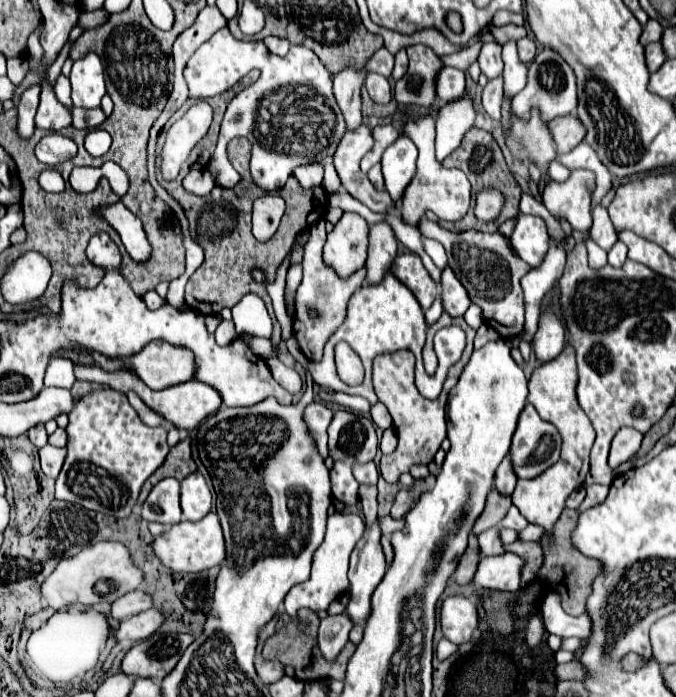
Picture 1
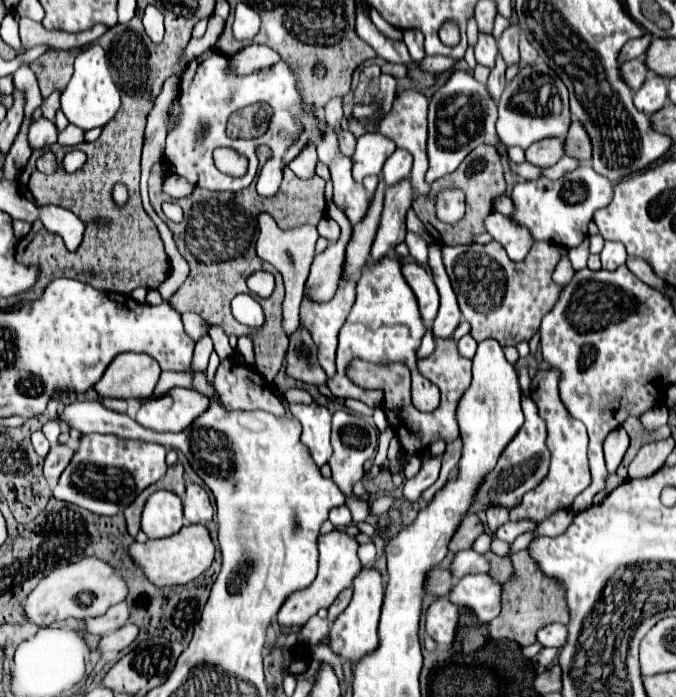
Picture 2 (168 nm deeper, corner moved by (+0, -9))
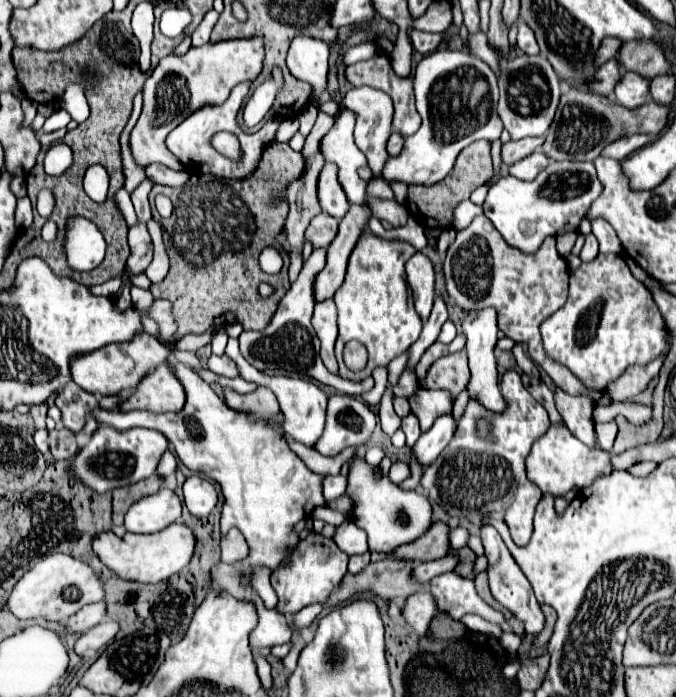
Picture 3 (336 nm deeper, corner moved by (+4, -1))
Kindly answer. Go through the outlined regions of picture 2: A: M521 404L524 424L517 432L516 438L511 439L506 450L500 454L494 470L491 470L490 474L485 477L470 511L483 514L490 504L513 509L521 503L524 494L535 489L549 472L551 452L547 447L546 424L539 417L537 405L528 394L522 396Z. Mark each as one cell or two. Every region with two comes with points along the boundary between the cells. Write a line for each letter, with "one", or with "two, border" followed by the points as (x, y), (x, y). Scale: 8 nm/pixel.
A: one

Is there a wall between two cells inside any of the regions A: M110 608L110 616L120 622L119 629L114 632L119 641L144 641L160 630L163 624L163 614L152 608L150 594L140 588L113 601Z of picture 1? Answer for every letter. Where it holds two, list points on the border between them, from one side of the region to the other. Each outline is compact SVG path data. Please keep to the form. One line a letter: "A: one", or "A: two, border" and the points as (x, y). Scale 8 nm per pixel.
A: two, border (151, 608), (127, 616), (119, 621)

